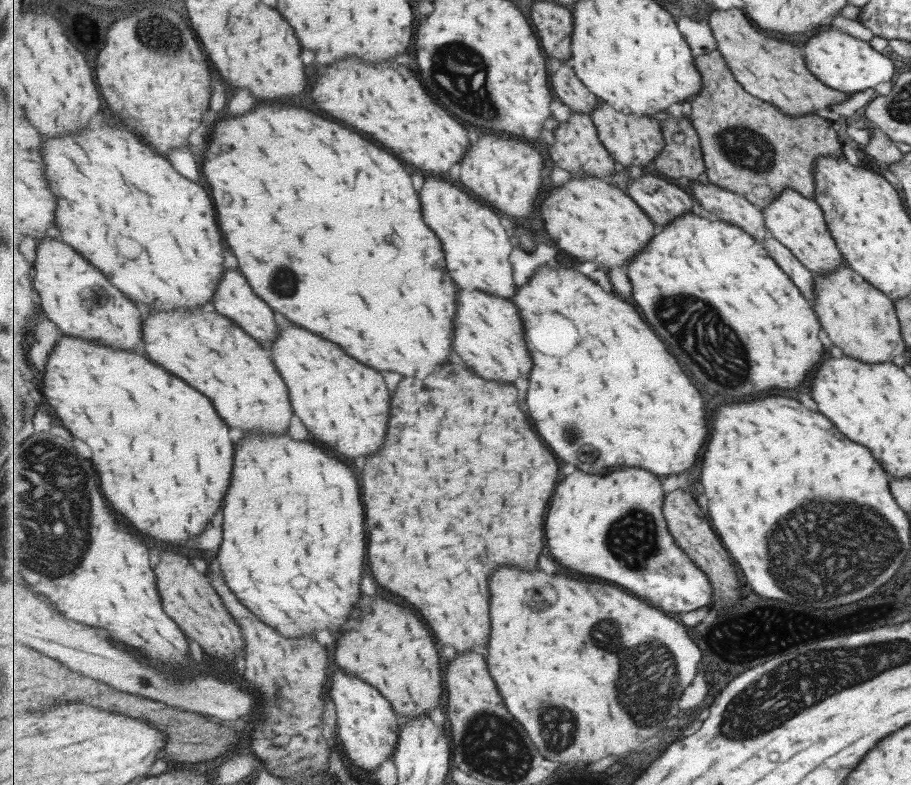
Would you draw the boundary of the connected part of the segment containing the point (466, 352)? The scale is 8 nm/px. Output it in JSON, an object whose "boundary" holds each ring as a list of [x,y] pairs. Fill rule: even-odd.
{"boundary":[[[459,290],[459,332],[455,338],[455,350],[479,376],[501,382],[531,376],[533,358],[527,352],[525,326],[518,312],[511,300],[483,296],[483,292],[475,290]]]}

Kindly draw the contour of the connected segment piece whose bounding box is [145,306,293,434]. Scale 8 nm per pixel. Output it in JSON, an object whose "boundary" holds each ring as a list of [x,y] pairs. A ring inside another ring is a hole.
{"boundary":[[[215,306],[195,312],[151,312],[145,322],[147,354],[171,374],[215,400],[215,408],[231,428],[243,432],[283,434],[291,428],[289,388],[277,372],[269,350],[263,350],[233,320],[219,316]]]}

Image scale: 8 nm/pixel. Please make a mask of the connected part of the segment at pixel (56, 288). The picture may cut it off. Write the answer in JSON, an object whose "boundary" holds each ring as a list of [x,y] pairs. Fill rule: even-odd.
{"boundary":[[[57,234],[30,246],[35,288],[40,292],[43,312],[65,335],[87,338],[111,348],[137,352],[143,344],[143,314],[115,288],[100,268],[77,252]]]}

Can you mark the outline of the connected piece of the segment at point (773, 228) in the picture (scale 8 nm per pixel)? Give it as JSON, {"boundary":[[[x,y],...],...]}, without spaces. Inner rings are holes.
{"boundary":[[[784,188],[782,194],[771,200],[764,210],[769,235],[780,242],[811,274],[826,274],[834,270],[844,259],[835,246],[833,236],[825,221],[822,209],[793,188]]]}

